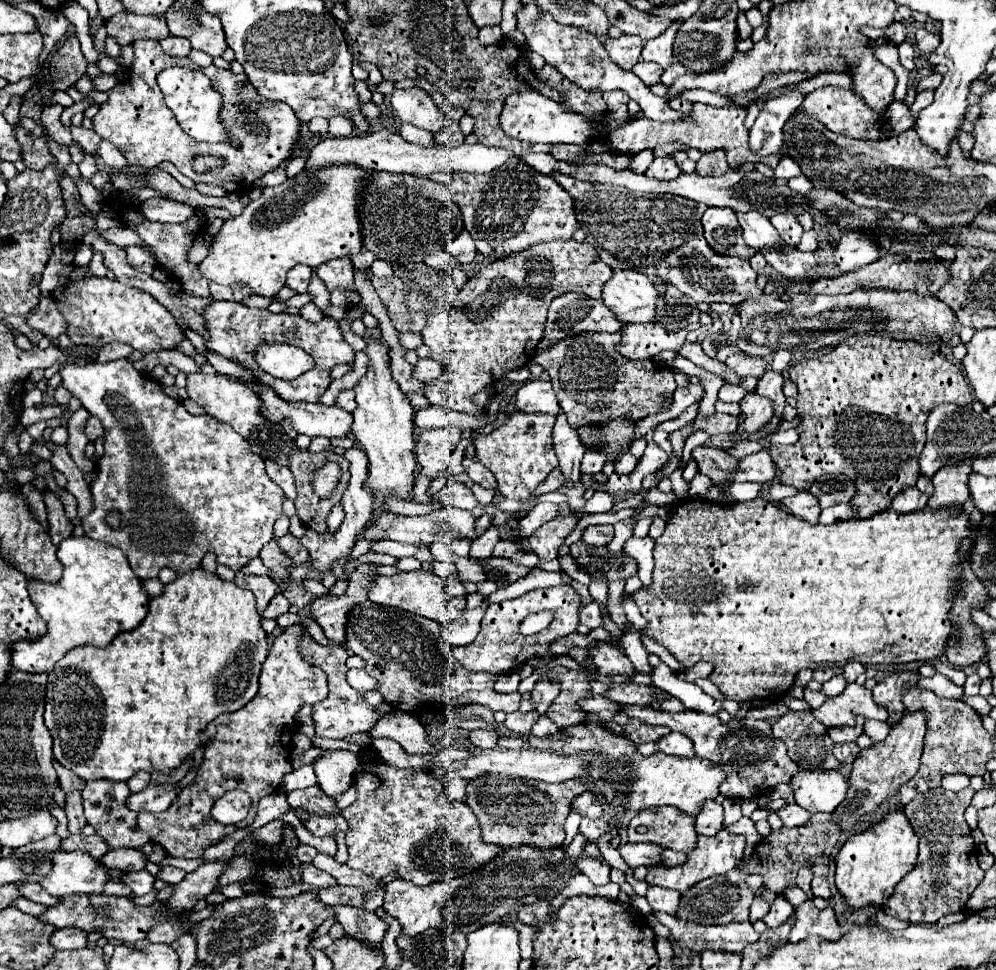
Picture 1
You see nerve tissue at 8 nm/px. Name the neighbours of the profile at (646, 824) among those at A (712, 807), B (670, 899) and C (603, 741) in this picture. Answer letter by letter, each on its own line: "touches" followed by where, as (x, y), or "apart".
A: touches (694, 826)
B: apart
C: touches (668, 806)

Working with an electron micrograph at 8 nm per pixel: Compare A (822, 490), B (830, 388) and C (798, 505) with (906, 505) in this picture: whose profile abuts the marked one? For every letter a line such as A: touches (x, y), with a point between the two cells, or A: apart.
A: apart
B: touches (906, 487)
C: apart

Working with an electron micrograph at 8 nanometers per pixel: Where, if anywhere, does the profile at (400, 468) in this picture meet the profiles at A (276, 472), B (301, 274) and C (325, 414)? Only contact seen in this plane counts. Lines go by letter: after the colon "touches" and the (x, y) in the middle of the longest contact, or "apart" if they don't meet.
A: apart
B: apart
C: touches (352, 424)

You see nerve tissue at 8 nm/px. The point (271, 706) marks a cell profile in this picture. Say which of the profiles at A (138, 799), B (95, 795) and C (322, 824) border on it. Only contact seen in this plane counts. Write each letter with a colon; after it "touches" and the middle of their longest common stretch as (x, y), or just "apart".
A: touches (160, 811)
B: touches (141, 831)
C: apart

